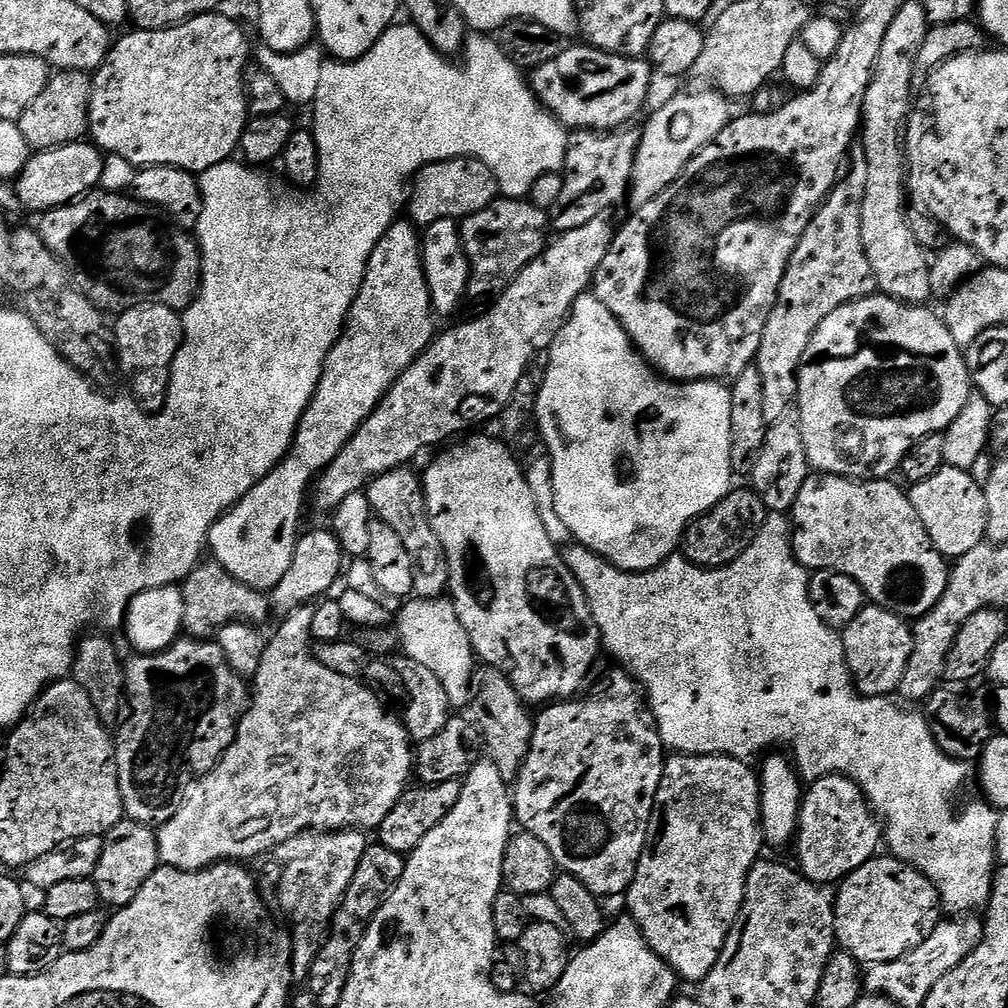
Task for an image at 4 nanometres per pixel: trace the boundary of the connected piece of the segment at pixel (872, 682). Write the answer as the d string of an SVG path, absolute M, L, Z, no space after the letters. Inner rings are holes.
M865 606L842 630L844 662L852 675L857 692L866 696L888 696L899 689L912 653L912 633L909 621L884 608Z

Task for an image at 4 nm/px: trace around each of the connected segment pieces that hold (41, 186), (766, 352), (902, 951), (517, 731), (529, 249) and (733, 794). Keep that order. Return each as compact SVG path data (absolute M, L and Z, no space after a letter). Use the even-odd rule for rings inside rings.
M91 142L67 144L61 148L46 148L31 153L20 175L15 177L14 191L19 207L29 208L33 214L49 212L72 200L79 200L93 191L104 176L105 153Z
M841 190L821 204L816 217L806 226L806 234L798 242L780 288L776 291L776 304L770 310L762 346L754 367L762 374L762 414L768 425L778 422L793 411L798 390L798 374L802 354L810 346L810 338L818 326L838 306L873 295L877 291L870 262L862 246L860 210L855 203L848 204L848 196Z
M891 854L873 856L862 866L858 866L858 870L854 870L849 876L839 881L836 890L836 896L834 892L834 907L836 910L837 945L843 951L849 952L857 962L864 966L902 958L910 950L919 946L936 929L942 919L942 905L938 890L917 868L905 864L902 860L897 860Z
M487 666L481 667L472 677L471 699L474 706L476 704L474 720L482 733L487 759L492 760L494 766L498 766L498 774L502 774L504 780L515 781L532 741L534 720L531 715L528 717L529 709L508 679L495 668Z
M497 198L486 210L460 224L460 241L468 256L467 299L495 301L518 278L518 274L534 258L538 258L549 243L550 216L528 198Z
M672 754L665 759L662 782L658 786L658 794L654 798L652 813L648 819L646 830L646 842L640 855L640 861L636 867L636 873L632 879L632 885L628 887L626 901L628 900L628 912L632 923L640 928L644 940L652 948L658 958L662 958L676 972L681 981L689 980L692 986L699 985L701 980L714 970L718 962L718 954L722 954L722 946L726 942L729 930L736 923L736 916L744 901L746 890L746 878L752 865L761 859L762 837L760 819L760 783L757 773L748 769L749 765L742 760L736 760L732 756L685 756L683 754Z

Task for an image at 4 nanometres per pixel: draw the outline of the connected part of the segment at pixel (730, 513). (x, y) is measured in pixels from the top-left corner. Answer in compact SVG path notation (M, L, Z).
M733 487L726 494L726 498L722 498L722 502L718 502L697 520L688 523L682 541L682 554L690 563L697 564L700 568L725 568L742 555L750 542L754 542L765 519L766 509L762 498L758 498L758 494L751 487Z

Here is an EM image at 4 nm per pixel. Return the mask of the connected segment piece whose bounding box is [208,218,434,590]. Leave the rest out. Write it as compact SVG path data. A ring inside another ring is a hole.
M408 218L397 219L390 226L390 230L382 234L382 242L378 242L378 246L374 246L374 254L370 254L364 281L354 298L352 309L348 312L344 330L337 338L336 345L328 351L324 373L318 382L314 398L302 414L287 456L280 461L278 467L270 470L270 474L266 474L266 478L262 478L262 482L255 484L210 530L208 548L210 556L212 552L211 559L231 572L234 578L238 578L238 582L261 590L271 590L274 586L278 586L278 582L282 582L282 574L290 570L298 533L301 531L300 515L304 512L304 504L306 508L306 497L309 495L308 482L311 478L313 481L317 474L328 468L330 462L334 462L334 458L338 458L342 446L346 446L348 439L363 426L366 418L370 418L372 411L380 405L381 400L392 388L393 382L432 343L434 313L420 257L420 237L417 225Z

